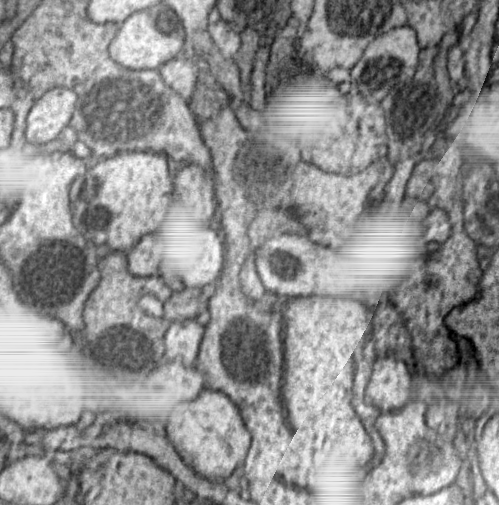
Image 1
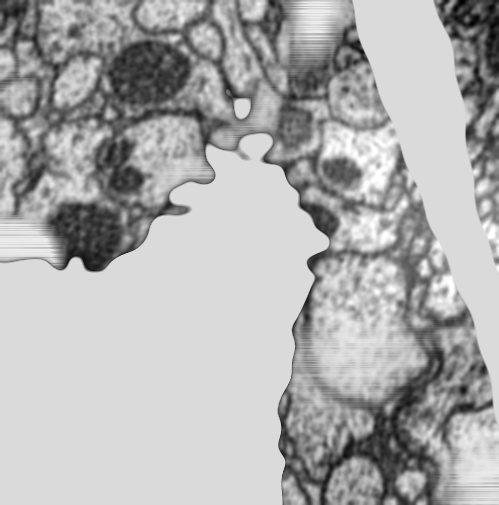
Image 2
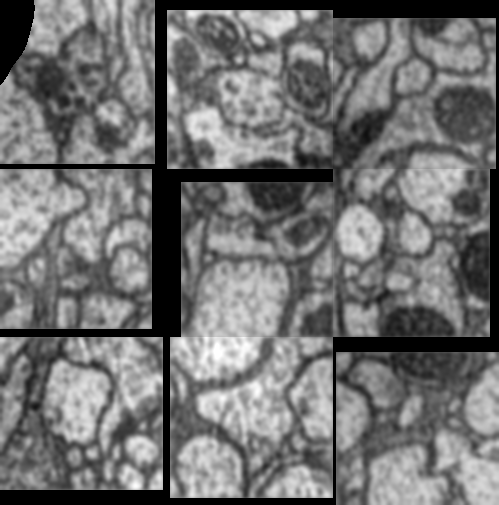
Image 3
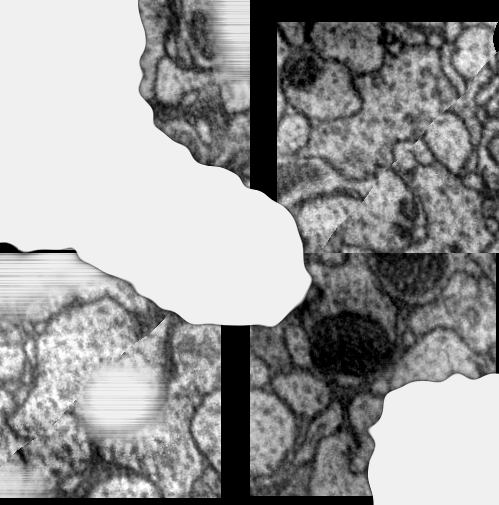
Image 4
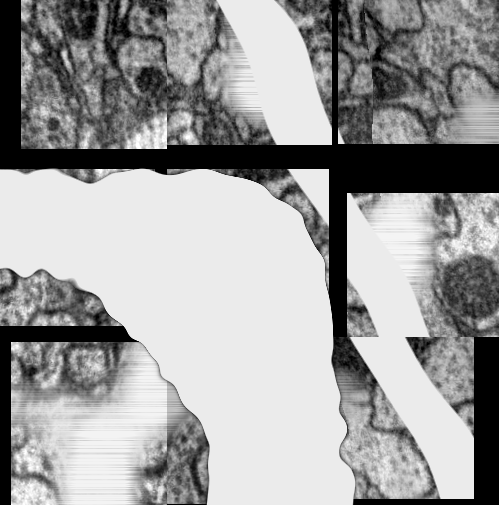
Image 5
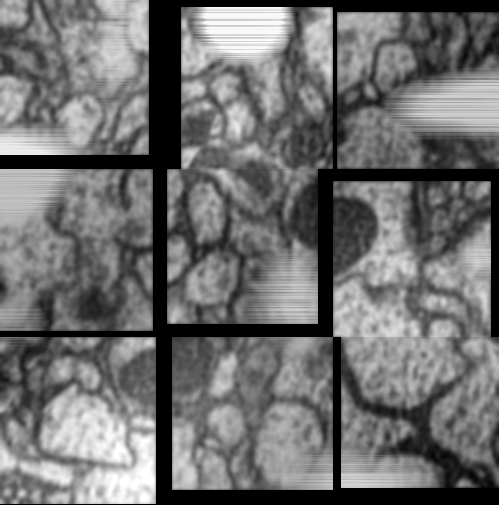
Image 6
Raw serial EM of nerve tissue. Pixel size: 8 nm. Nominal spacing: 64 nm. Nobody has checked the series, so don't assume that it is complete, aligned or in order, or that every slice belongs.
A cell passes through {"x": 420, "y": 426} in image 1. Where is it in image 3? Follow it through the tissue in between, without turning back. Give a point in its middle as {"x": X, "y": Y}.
{"x": 140, "y": 387}

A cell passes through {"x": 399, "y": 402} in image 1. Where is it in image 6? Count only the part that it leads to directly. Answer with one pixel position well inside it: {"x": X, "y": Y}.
{"x": 442, "y": 336}

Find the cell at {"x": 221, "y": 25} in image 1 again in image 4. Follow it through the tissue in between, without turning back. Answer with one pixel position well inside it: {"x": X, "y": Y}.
{"x": 239, "y": 96}

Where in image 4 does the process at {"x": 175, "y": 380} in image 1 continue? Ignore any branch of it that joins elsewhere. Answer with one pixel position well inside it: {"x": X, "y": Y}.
{"x": 308, "y": 398}

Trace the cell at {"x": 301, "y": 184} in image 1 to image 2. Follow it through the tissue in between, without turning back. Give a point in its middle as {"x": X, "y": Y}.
{"x": 359, "y": 166}

